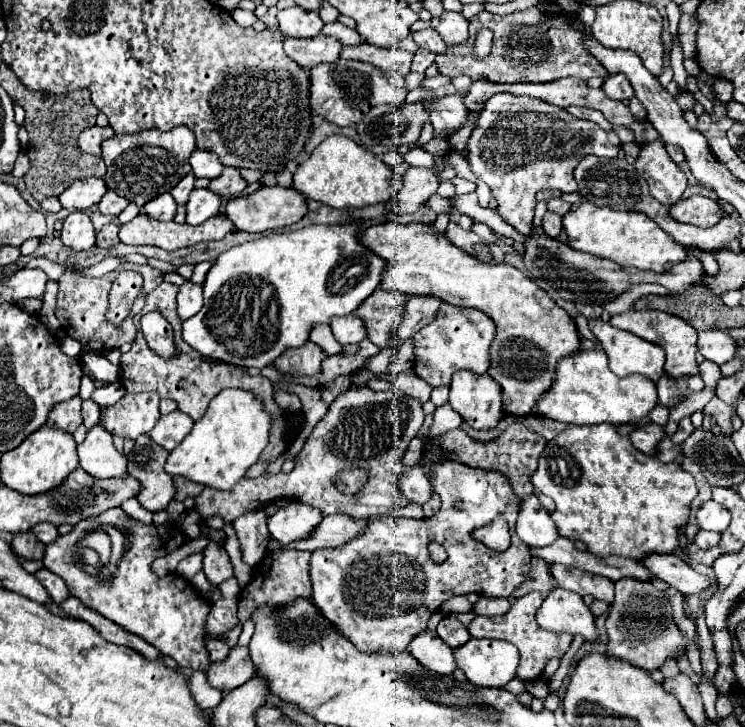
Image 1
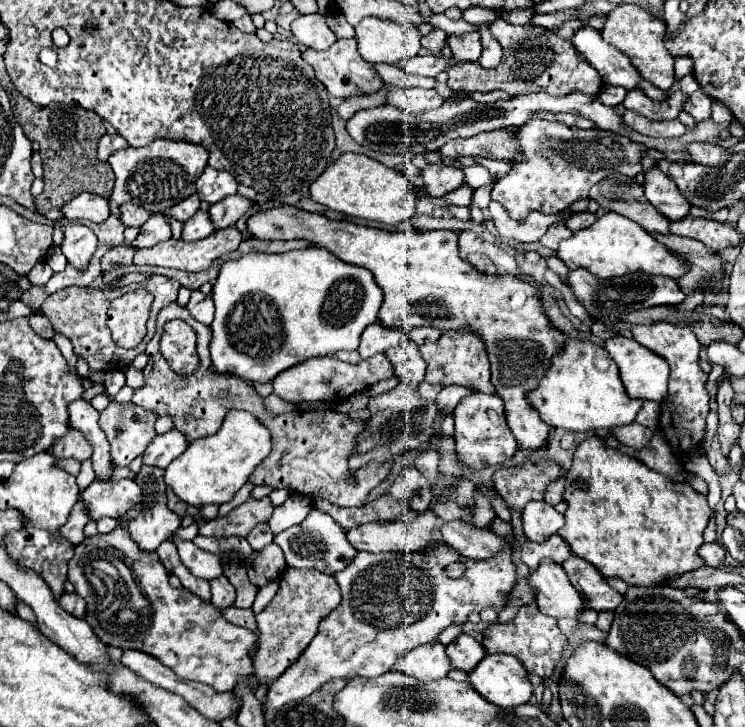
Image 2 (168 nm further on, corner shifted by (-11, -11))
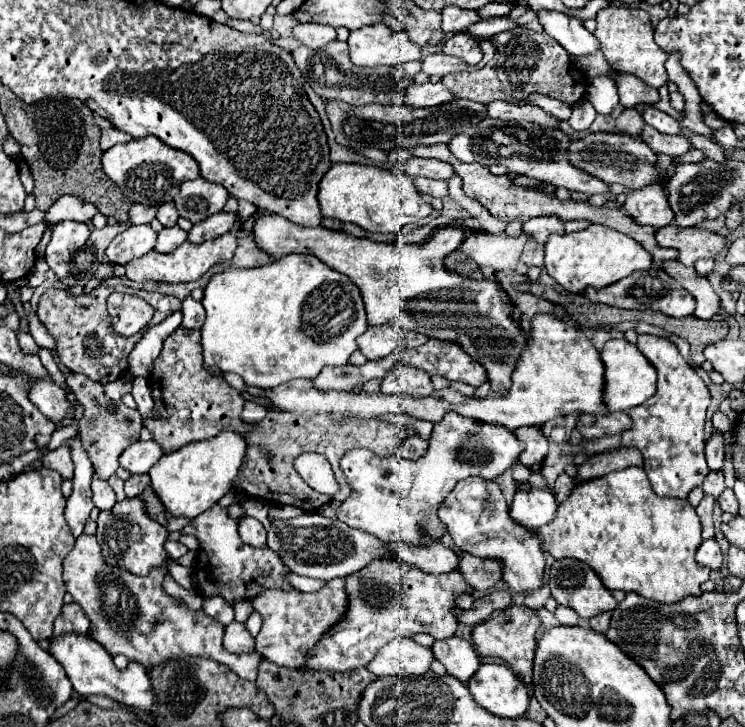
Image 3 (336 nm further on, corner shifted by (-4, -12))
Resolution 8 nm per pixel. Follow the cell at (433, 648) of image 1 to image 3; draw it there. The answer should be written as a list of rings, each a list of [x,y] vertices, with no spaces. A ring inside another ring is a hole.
[[[396,638],[376,654],[368,670],[376,676],[422,676],[432,662],[434,654],[430,648],[416,644],[412,638]]]

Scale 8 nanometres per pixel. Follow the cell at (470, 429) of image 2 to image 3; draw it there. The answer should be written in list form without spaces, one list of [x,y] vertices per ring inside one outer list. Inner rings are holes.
[[[446,412],[446,416],[434,426],[430,448],[426,456],[420,460],[402,460],[400,456],[392,458],[380,458],[370,450],[352,450],[342,458],[342,470],[346,472],[346,478],[352,486],[352,494],[348,500],[342,502],[338,508],[338,518],[358,530],[364,530],[382,542],[404,542],[404,544],[420,544],[420,530],[424,528],[432,538],[440,538],[446,528],[438,520],[436,510],[440,502],[448,496],[448,492],[456,486],[458,480],[464,480],[468,476],[480,476],[484,480],[492,480],[498,474],[502,474],[506,468],[510,468],[514,462],[518,462],[520,454],[520,442],[512,432],[508,432],[500,424],[480,424],[472,418],[460,416],[456,412]]]

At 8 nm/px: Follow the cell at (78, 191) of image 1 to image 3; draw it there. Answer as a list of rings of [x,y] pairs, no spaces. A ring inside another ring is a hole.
[[[60,196],[52,208],[46,212],[46,222],[54,224],[54,222],[64,222],[64,220],[74,220],[74,222],[92,222],[94,214],[98,212],[98,208],[90,202],[84,202],[76,196]]]

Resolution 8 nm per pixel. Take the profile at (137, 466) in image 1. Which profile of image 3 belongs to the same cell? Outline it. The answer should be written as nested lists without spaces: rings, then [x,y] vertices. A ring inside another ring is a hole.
[[[142,498],[116,502],[112,510],[100,512],[96,522],[98,522],[96,538],[102,546],[102,554],[108,564],[116,564],[116,566],[120,566],[132,574],[140,574],[140,576],[148,574],[148,570],[152,566],[164,566],[164,560],[168,558],[166,550],[164,550],[168,530],[148,516],[146,504]]]

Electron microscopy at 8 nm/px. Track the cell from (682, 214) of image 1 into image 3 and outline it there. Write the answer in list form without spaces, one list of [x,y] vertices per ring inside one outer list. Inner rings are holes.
[[[668,224],[656,230],[656,240],[664,248],[676,248],[680,252],[678,260],[686,266],[694,266],[700,258],[714,258],[722,250],[726,250],[726,236],[692,226],[680,228],[676,224]]]

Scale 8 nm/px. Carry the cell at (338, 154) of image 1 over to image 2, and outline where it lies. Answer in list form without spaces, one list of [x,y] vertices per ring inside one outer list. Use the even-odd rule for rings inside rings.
[[[345,153],[335,163],[331,163],[311,185],[311,199],[349,217],[381,221],[387,225],[399,225],[407,221],[415,215],[417,205],[413,183],[401,171],[389,169],[379,161],[357,153]]]

